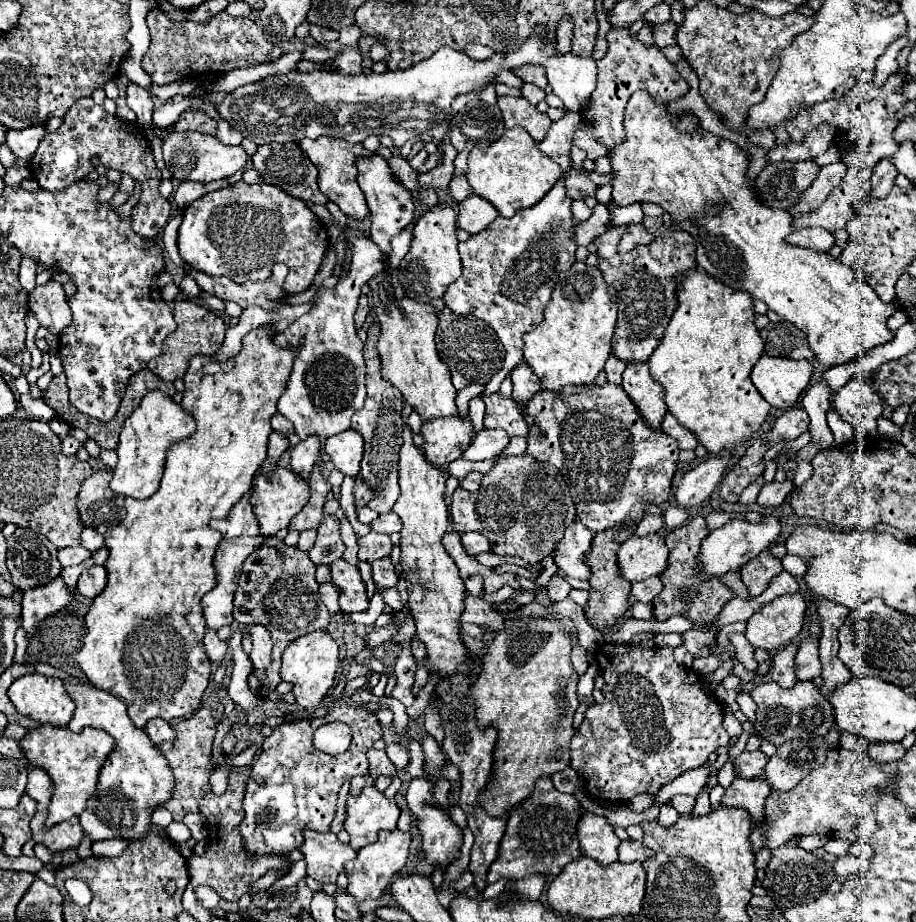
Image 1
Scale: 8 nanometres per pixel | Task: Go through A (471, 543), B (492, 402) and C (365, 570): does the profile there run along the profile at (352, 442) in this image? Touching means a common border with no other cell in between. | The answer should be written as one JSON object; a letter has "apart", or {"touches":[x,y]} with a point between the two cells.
{"A":"apart","B":"apart","C":"apart"}

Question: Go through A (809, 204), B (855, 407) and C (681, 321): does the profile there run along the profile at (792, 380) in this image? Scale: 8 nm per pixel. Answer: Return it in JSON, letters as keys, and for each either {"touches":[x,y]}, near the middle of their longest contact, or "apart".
{"A":"apart","B":"apart","C":{"touches":[754,384]}}

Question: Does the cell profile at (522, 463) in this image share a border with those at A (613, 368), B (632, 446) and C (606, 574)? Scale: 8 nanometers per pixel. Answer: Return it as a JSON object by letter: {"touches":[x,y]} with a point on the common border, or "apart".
{"A":"apart","B":{"touches":[563,478]},"C":"apart"}

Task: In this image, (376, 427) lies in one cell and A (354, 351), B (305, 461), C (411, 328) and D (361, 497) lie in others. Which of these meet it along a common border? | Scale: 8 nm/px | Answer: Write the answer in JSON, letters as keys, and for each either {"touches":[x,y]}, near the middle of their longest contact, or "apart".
{"A":{"touches":[364,385]},"B":"apart","C":{"touches":[379,365]},"D":{"touches":[370,487]}}

